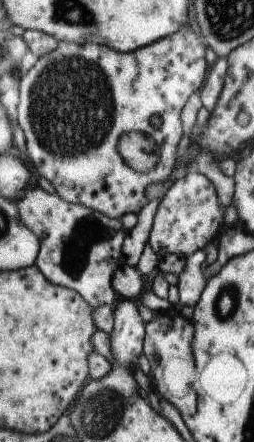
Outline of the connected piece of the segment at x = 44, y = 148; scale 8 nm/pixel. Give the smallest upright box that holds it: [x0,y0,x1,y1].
[16,24,210,220]

